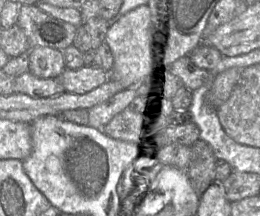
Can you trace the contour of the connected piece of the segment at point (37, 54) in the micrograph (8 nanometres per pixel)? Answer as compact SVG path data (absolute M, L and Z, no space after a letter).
M32 47L28 52L29 72L40 79L57 78L64 71L62 51L49 47Z

